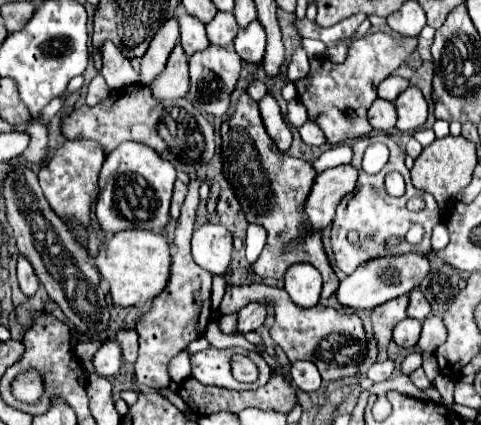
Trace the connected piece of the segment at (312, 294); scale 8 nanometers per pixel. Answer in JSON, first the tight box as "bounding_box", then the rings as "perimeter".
{"bounding_box":[284,262,322,308],"perimeter":[[[306,262],[292,264],[284,274],[284,290],[290,294],[296,306],[312,308],[320,300],[322,290],[322,276],[316,272],[314,266]]]}

